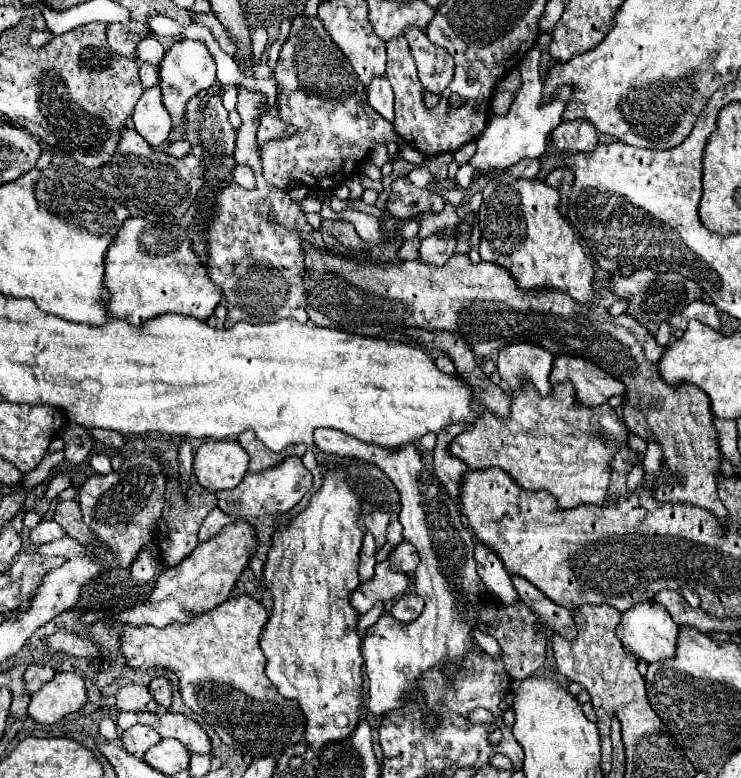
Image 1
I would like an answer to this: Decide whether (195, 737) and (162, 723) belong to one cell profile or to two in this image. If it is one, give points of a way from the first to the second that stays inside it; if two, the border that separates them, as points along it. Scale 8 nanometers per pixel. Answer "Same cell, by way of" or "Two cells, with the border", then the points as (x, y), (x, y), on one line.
Same cell, by way of (183, 729)

